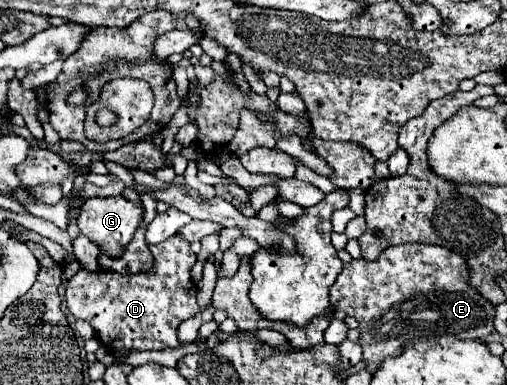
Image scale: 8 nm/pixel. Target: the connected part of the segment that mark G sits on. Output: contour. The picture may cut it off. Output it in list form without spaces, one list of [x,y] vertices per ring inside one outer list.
[[[108,196],[108,198],[90,198],[82,206],[82,214],[78,218],[80,232],[96,242],[96,246],[112,258],[118,258],[124,252],[124,246],[132,240],[138,224],[144,218],[144,206],[130,202],[124,196]]]

